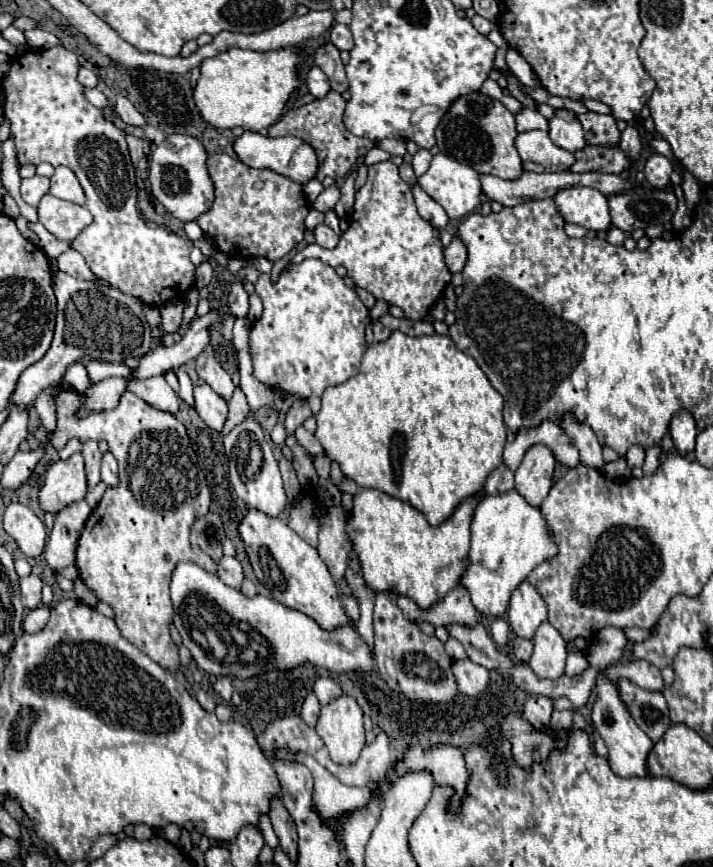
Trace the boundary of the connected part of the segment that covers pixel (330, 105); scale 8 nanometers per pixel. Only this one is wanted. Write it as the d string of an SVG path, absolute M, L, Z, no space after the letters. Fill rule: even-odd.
M328 91L326 97L322 99L314 99L308 105L302 105L298 109L288 109L270 129L268 135L270 137L280 137L280 135L294 135L304 139L306 143L310 143L318 155L320 167L316 173L316 179L324 179L324 177L332 177L332 179L342 179L346 177L346 173L356 165L356 161L366 155L372 147L374 141L370 139L362 139L352 135L350 131L346 131L344 123L342 123L342 113L344 113L346 101L342 99L340 93L336 91Z

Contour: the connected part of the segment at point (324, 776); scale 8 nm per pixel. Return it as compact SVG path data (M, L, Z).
M276 751L276 757L280 757L280 759L284 759L284 757L296 757L298 761L302 761L306 767L310 767L310 771L312 771L312 775L314 775L314 809L334 827L336 825L336 819L340 817L340 815L344 815L344 813L348 813L348 811L352 811L352 809L360 809L360 807L364 807L368 801L370 801L370 791L366 789L366 787L348 787L348 785L342 785L336 777L332 777L314 757L310 757L310 755L302 755L302 753L296 753L296 755L292 755L290 751Z

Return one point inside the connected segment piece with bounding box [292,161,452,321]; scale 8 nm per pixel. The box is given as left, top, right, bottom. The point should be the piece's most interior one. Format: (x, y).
(389, 250)

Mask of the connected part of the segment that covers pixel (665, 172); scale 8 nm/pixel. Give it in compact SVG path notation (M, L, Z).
M654 153L648 161L646 161L646 167L644 167L644 173L646 173L646 181L652 185L652 187L668 187L670 185L670 173L672 173L672 163L668 157L660 155L660 153Z

